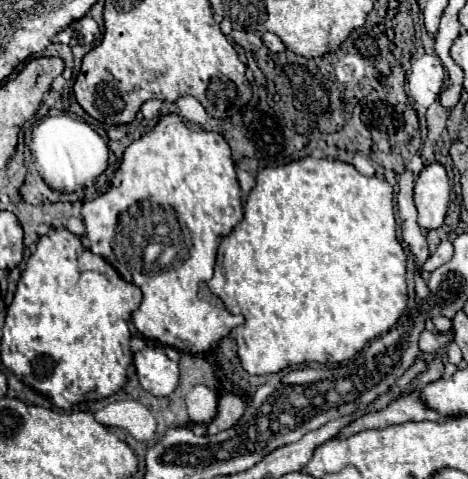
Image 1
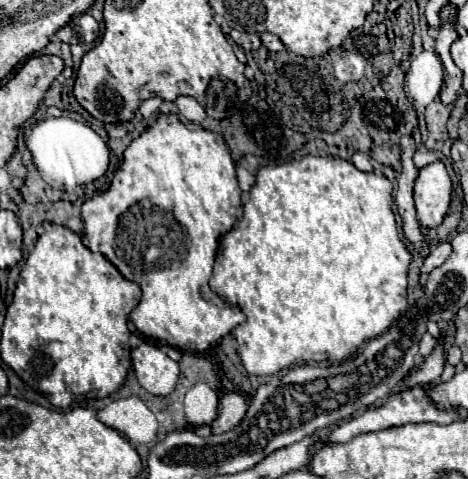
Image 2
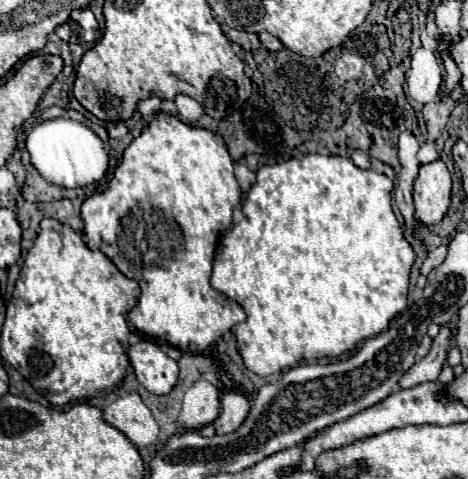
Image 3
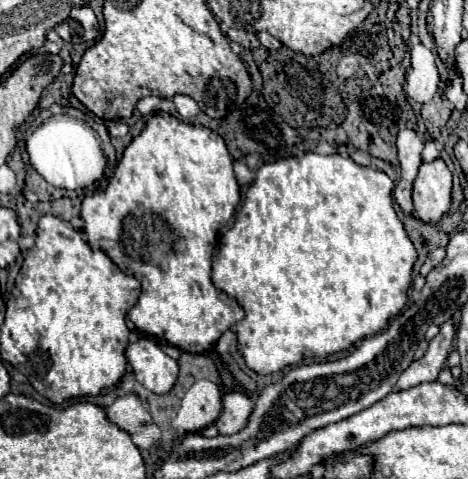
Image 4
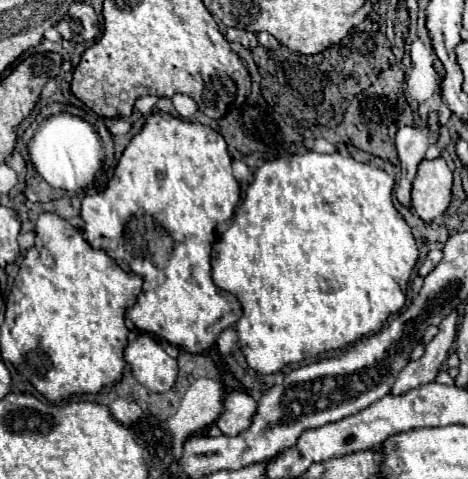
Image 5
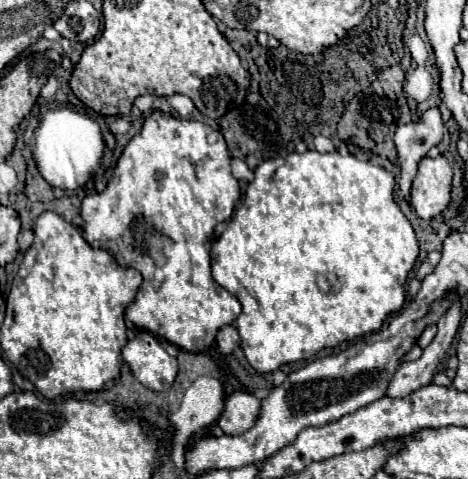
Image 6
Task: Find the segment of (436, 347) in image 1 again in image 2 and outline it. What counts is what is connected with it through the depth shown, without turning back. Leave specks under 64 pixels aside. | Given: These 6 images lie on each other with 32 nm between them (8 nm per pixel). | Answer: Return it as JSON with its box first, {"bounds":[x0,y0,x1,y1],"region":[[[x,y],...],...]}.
{"bounds":[418,332,437,358],"region":[[[426,332],[420,339],[420,342],[418,342],[419,354],[423,356],[423,358],[425,358],[425,356],[428,356],[436,347],[437,342],[437,337],[434,338],[429,332]]]}

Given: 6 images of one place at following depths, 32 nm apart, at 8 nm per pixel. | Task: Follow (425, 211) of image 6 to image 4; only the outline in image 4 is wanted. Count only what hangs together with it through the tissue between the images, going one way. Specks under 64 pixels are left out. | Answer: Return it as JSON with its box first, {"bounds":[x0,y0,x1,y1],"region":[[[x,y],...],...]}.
{"bounds":[412,158,452,222],"region":[[[442,158],[422,162],[412,190],[416,218],[424,222],[438,222],[450,208],[450,192],[452,178],[446,162]]]}

